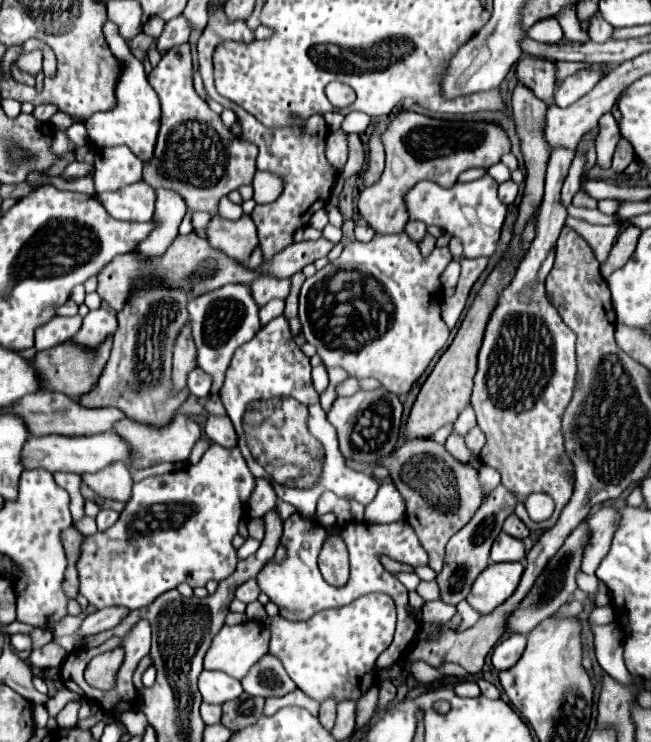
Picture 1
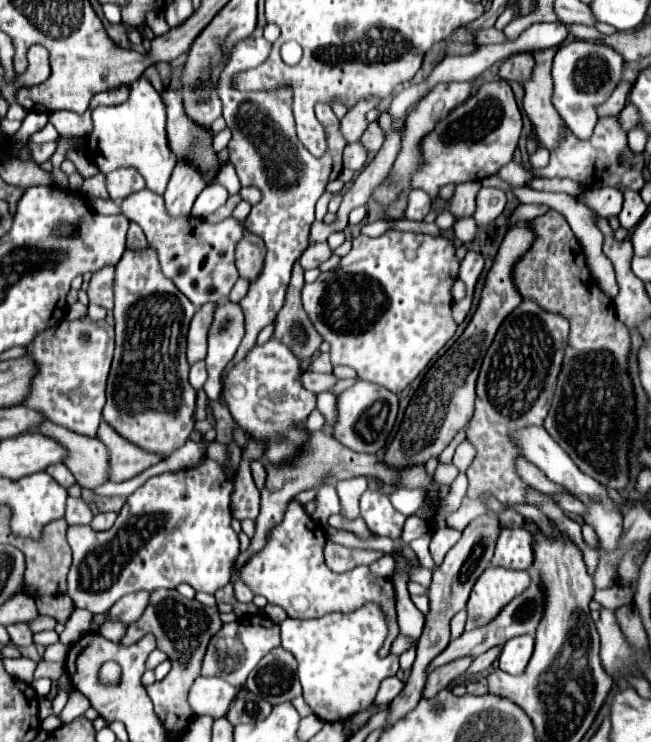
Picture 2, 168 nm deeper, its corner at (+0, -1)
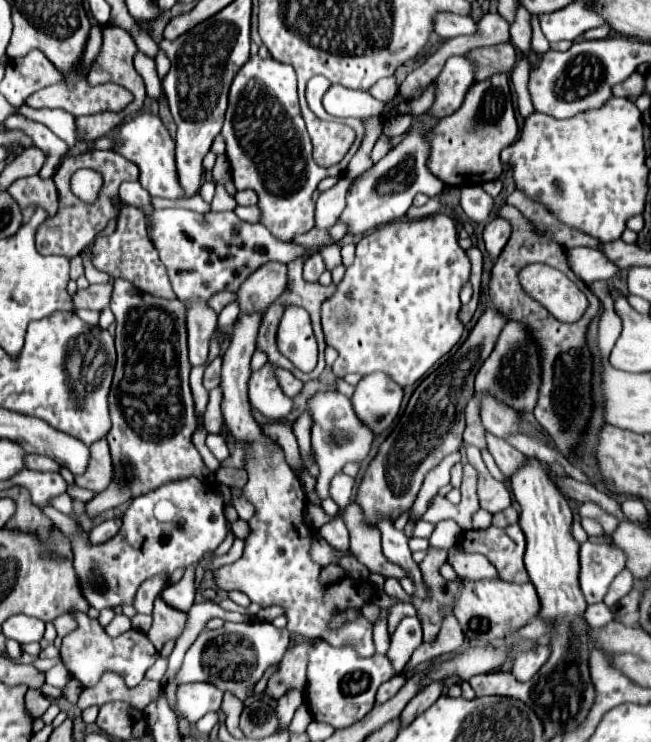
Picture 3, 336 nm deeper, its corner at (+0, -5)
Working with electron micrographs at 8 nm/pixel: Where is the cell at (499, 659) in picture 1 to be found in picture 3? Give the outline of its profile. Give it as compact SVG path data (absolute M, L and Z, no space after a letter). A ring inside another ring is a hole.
M538 645L530 653L518 655L518 659L512 665L512 673L516 675L518 681L528 681L548 661L548 657L550 657L550 647Z

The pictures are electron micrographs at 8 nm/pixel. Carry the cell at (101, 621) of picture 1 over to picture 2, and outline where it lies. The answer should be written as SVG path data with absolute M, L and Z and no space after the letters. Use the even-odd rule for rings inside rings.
M148 593L126 595L120 601L116 601L116 605L110 611L106 611L106 619L130 625L130 623L138 621L138 617L144 613L146 605L148 605Z

